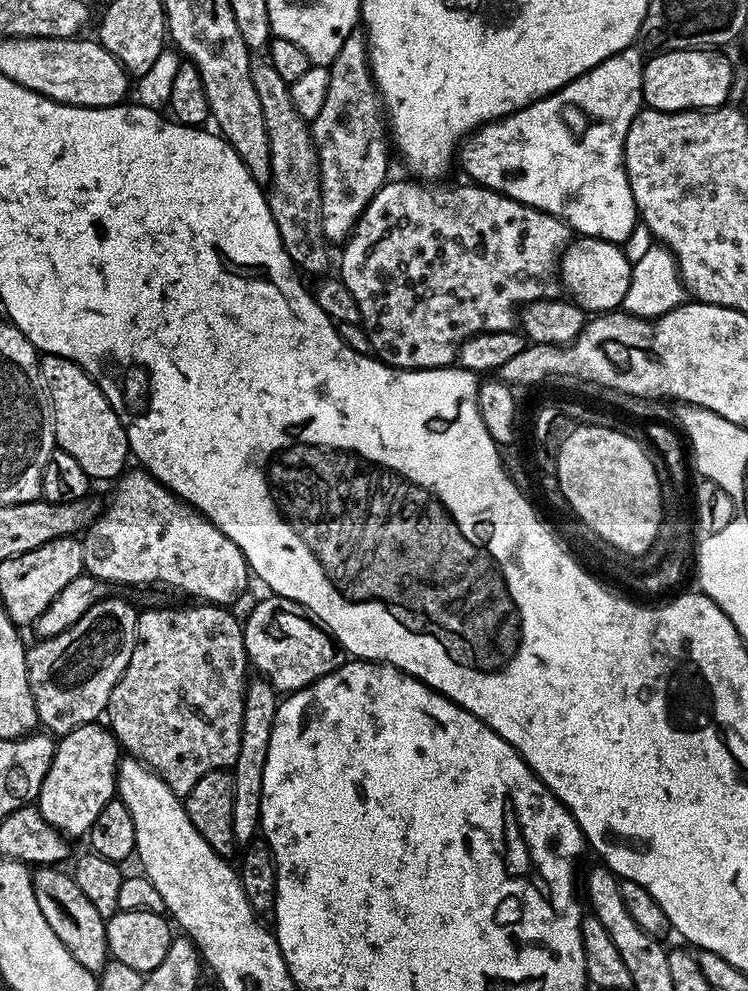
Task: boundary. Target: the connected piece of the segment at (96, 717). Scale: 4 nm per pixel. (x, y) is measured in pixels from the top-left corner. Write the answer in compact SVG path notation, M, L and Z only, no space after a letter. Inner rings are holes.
M99 600L97 604L90 606L90 610L86 610L86 614L82 614L82 618L78 618L78 622L74 622L74 626L49 640L37 639L36 645L27 649L28 681L34 694L36 719L53 737L65 736L67 732L78 730L78 726L95 724L105 715L110 694L134 654L138 639L137 615L137 609L132 609L124 600Z

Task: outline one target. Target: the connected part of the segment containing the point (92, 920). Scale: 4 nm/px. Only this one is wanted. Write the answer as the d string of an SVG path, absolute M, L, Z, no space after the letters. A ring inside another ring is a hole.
M41 865L32 872L34 894L38 898L38 910L42 910L42 918L54 934L70 950L70 954L83 968L90 969L94 974L108 963L110 959L107 946L106 917L94 910L92 903L82 894L78 882L74 882L71 871L55 865Z

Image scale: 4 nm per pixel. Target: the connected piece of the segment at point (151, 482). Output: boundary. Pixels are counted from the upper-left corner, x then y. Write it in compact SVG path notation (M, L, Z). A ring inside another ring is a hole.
M125 475L115 485L116 493L113 494L108 509L105 512L103 509L83 533L84 572L105 580L110 586L161 584L164 588L181 588L186 595L197 596L197 601L217 606L230 606L241 594L249 591L250 569L242 550L238 550L238 546L234 546L226 534L219 532L191 504L185 504L175 492L169 492L159 480L153 476L139 475Z

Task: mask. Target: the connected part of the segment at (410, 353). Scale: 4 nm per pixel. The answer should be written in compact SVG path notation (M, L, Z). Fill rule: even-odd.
M407 179L386 182L378 190L378 194L370 198L354 230L339 249L341 252L338 276L343 280L346 290L354 294L354 302L358 302L362 327L368 333L371 351L376 359L392 368L447 368L457 363L460 348L471 336L477 336L479 332L513 331L518 324L518 309L525 303L526 298L556 298L561 295L560 257L572 243L574 233L567 220L559 220L557 216L543 212L541 208L512 200L500 192L495 192L493 188L481 188L472 182L464 182L461 188L439 188L439 183L436 182Z

